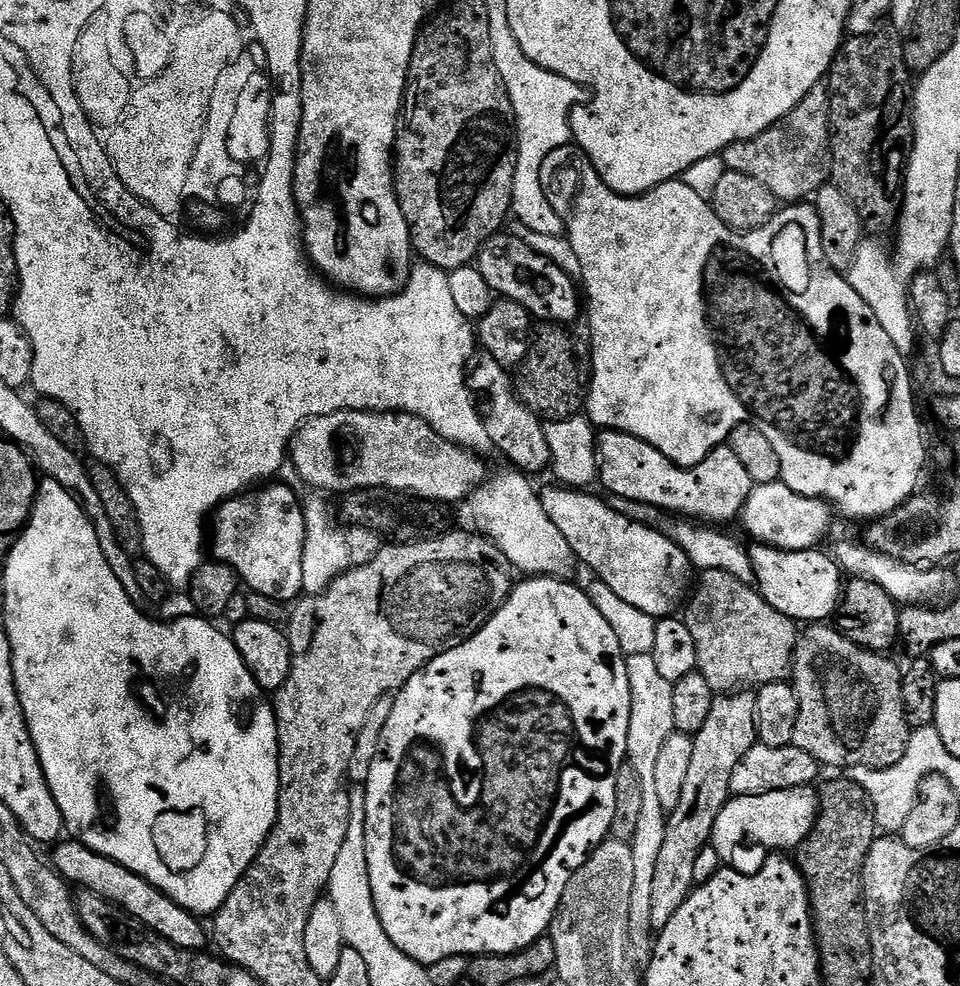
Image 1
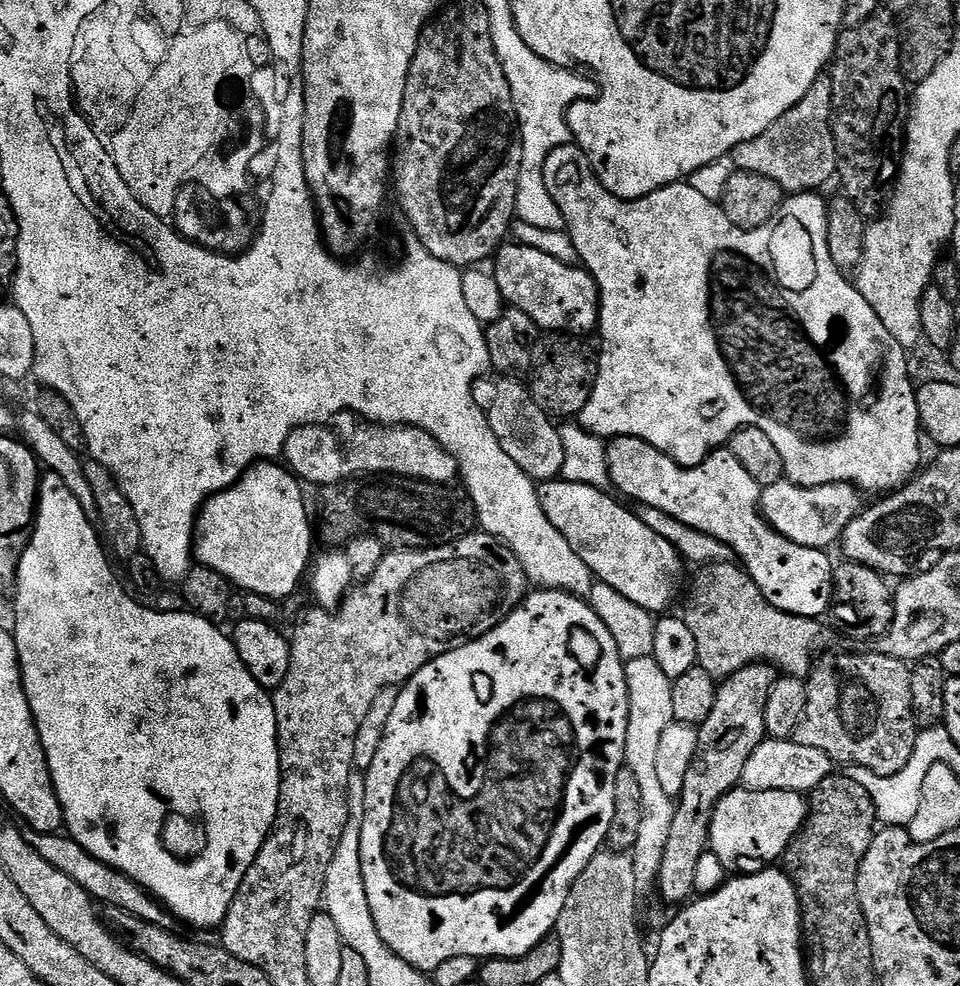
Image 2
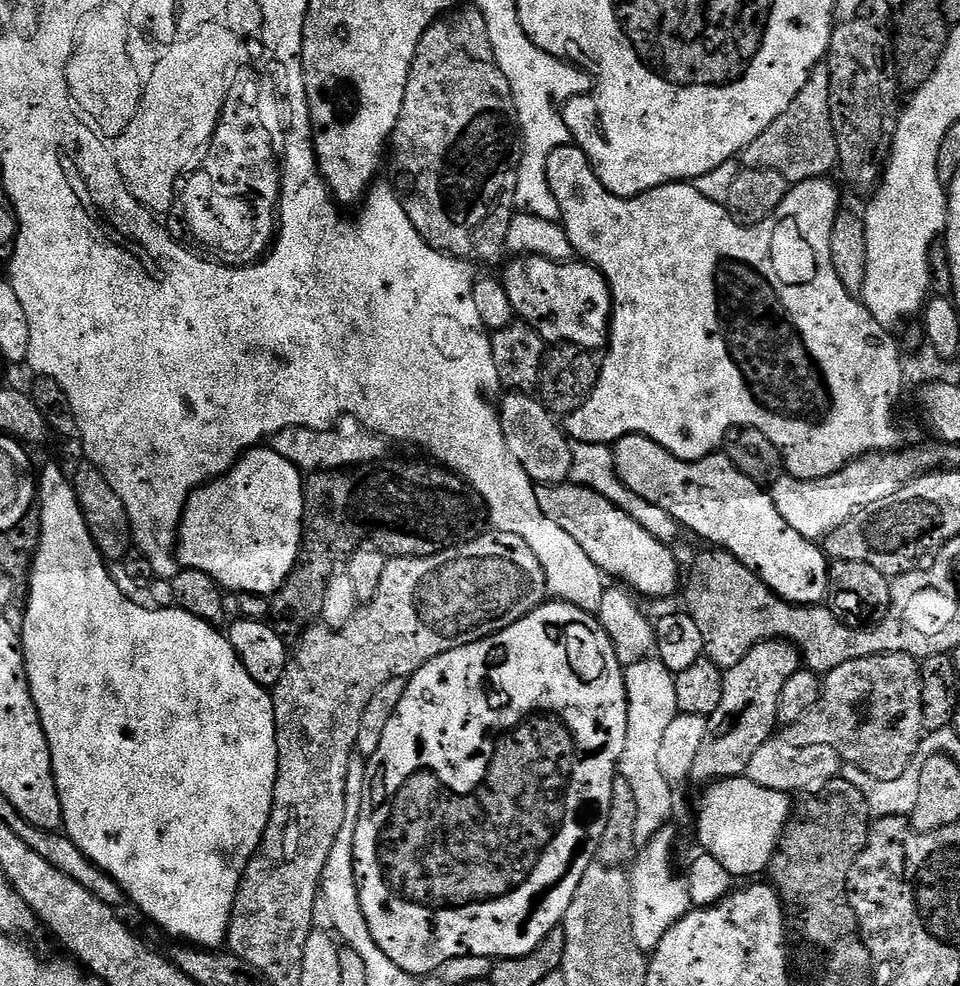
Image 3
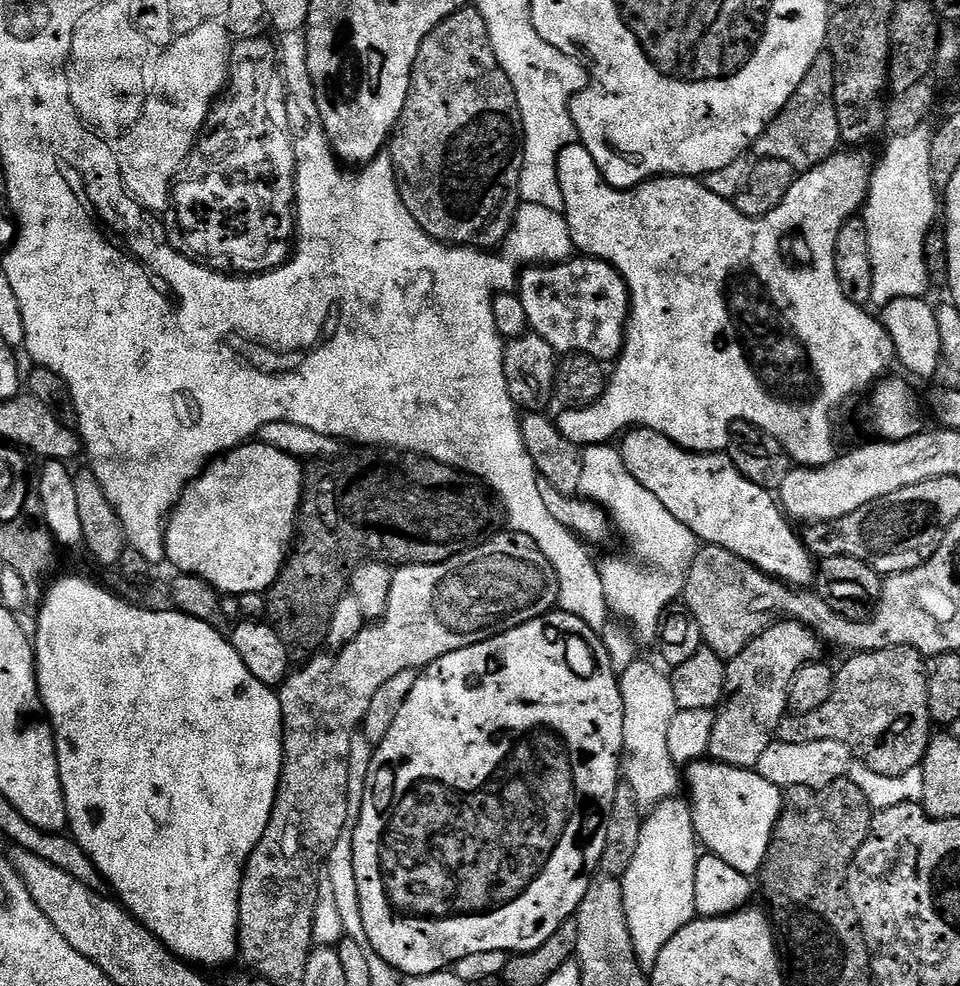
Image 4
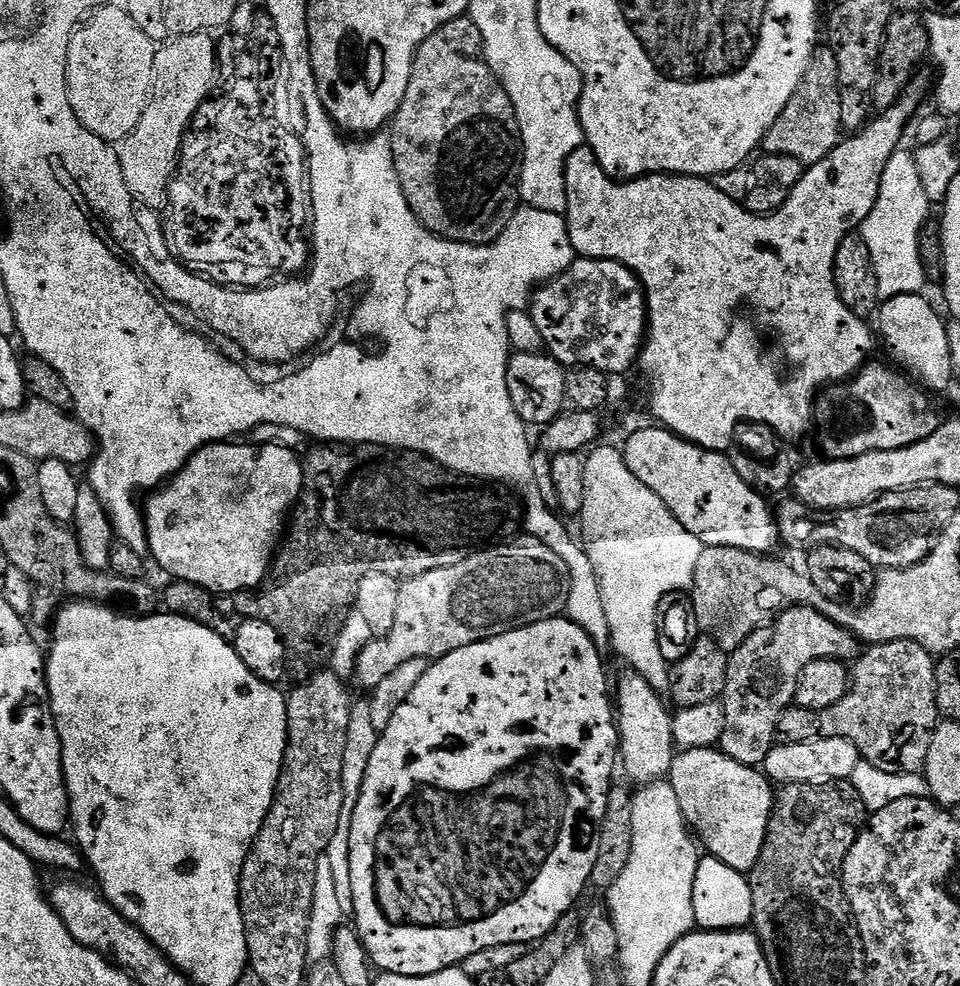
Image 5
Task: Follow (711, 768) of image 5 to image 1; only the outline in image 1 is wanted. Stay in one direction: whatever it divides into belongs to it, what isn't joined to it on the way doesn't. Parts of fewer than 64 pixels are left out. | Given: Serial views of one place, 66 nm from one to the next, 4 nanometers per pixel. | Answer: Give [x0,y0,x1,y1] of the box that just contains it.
[710,786,820,858]

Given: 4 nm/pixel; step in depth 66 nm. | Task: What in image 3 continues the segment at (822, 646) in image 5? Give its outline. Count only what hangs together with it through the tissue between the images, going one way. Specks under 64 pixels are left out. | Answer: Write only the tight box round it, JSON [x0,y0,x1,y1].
[693,640,802,786]

